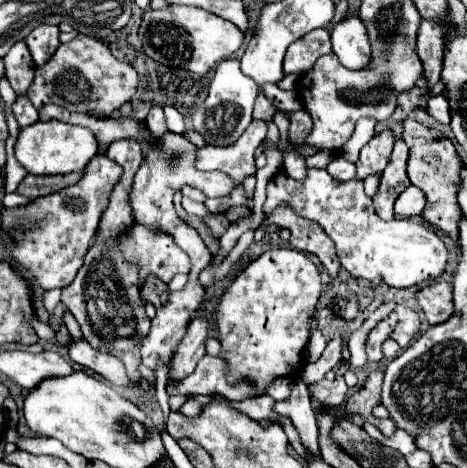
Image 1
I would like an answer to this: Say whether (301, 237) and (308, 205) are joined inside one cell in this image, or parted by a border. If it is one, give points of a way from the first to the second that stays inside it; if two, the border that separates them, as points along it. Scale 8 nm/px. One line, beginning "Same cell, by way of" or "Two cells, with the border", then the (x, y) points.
Two cells, with the border (267, 218), (270, 218), (277, 211), (277, 208), (280, 208), (280, 205), (290, 205), (290, 209), (297, 216), (315, 221), (334, 242), (342, 271)

